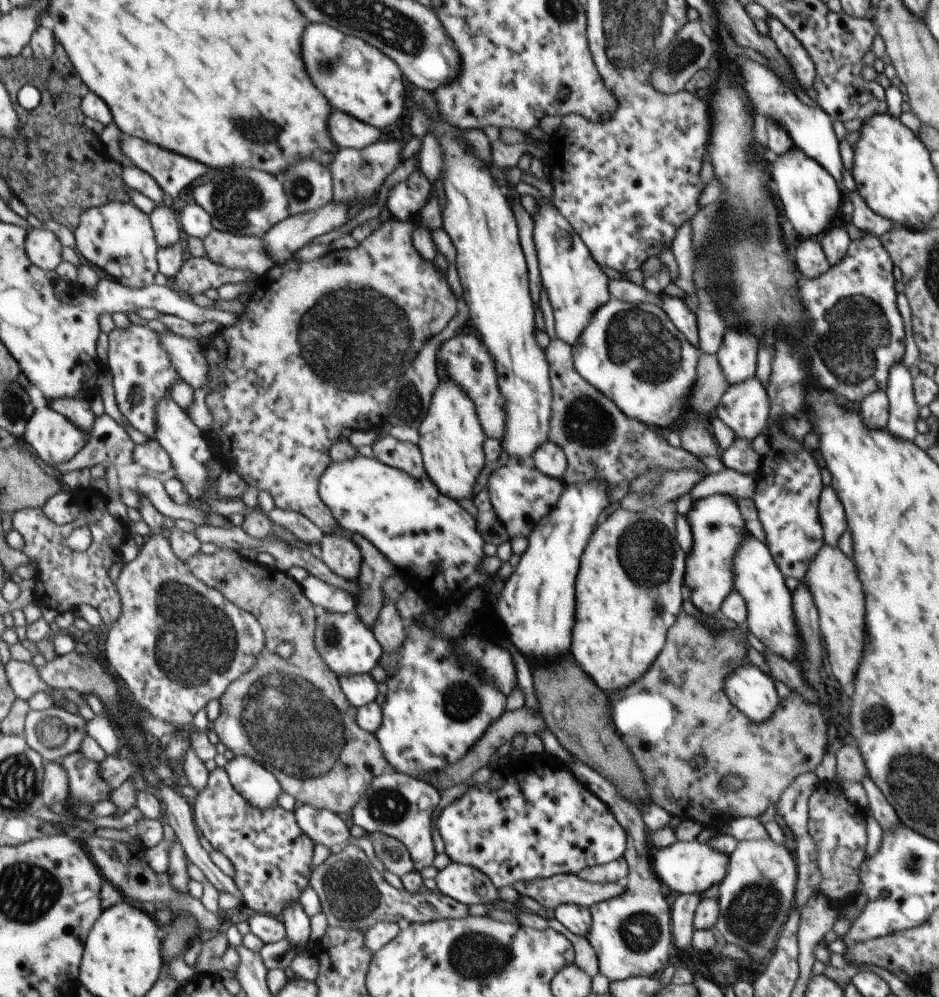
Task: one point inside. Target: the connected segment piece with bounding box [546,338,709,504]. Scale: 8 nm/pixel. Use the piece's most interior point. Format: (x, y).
(600, 442)

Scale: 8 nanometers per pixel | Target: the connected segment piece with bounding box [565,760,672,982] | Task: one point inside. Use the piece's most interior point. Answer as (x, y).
(631, 934)

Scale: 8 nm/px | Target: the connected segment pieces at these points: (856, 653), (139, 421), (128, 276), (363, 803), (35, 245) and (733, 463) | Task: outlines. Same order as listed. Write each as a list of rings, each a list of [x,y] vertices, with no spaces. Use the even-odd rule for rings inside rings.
[[[824,542],[807,570],[802,582],[809,590],[819,615],[819,628],[830,670],[840,680],[840,684],[850,684],[864,648],[864,590],[856,576],[856,566],[838,548]]]
[[[131,323],[128,328],[117,328],[109,337],[110,348],[107,368],[114,375],[114,386],[120,410],[140,433],[144,433],[150,439],[157,439],[160,428],[159,407],[164,400],[173,398],[173,389],[181,382],[181,374],[177,364],[170,357],[169,350],[165,348],[163,336],[148,326]]]
[[[113,201],[100,208],[92,208],[83,216],[81,227],[75,233],[77,248],[84,258],[104,269],[108,274],[130,287],[142,289],[156,282],[161,246],[153,226],[153,218],[130,201]]]
[[[387,770],[372,781],[354,806],[352,824],[360,826],[367,834],[380,832],[402,842],[412,857],[414,871],[422,872],[432,865],[436,856],[430,836],[431,815],[441,799],[440,795],[440,790],[426,780]]]
[[[43,227],[30,232],[28,250],[30,259],[46,271],[57,271],[64,260],[64,246],[58,234]]]
[[[736,438],[730,448],[722,451],[720,459],[725,467],[744,475],[757,475],[762,464],[762,458],[753,450],[752,441],[747,439]]]

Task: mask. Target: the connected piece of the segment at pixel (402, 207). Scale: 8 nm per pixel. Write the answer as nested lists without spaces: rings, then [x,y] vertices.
[[[414,171],[405,182],[396,184],[390,190],[386,202],[392,218],[408,220],[410,215],[416,212],[417,207],[424,205],[422,192],[430,192],[430,184],[418,171]]]

